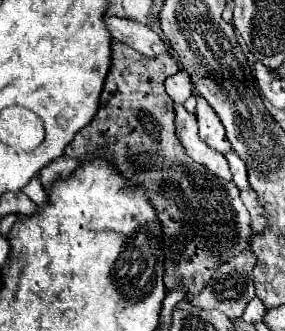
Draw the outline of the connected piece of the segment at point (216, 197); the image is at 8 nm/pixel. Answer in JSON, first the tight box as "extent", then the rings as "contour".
{"extent":[38,42,254,294],"contour":[[[112,42],[112,64],[104,80],[104,88],[100,94],[100,108],[94,120],[84,126],[74,140],[66,146],[64,154],[50,162],[44,170],[40,170],[38,178],[44,190],[50,190],[58,180],[66,180],[80,168],[84,162],[92,158],[104,158],[112,168],[116,168],[134,188],[146,192],[148,202],[156,210],[158,222],[162,226],[162,242],[164,242],[164,286],[166,290],[184,288],[188,294],[198,294],[212,274],[228,260],[250,250],[250,238],[254,230],[250,226],[250,214],[240,200],[240,190],[234,182],[226,182],[218,176],[212,176],[202,164],[190,160],[184,152],[182,144],[174,132],[174,110],[172,100],[164,90],[164,80],[176,74],[180,66],[170,54],[160,56],[144,56],[132,50],[122,42]]]}

